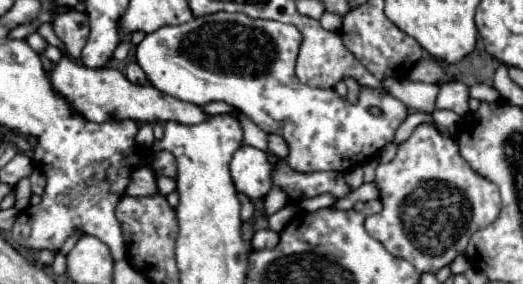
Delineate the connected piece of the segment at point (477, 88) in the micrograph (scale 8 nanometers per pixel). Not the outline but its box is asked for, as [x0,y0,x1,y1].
[469,84,501,102]

